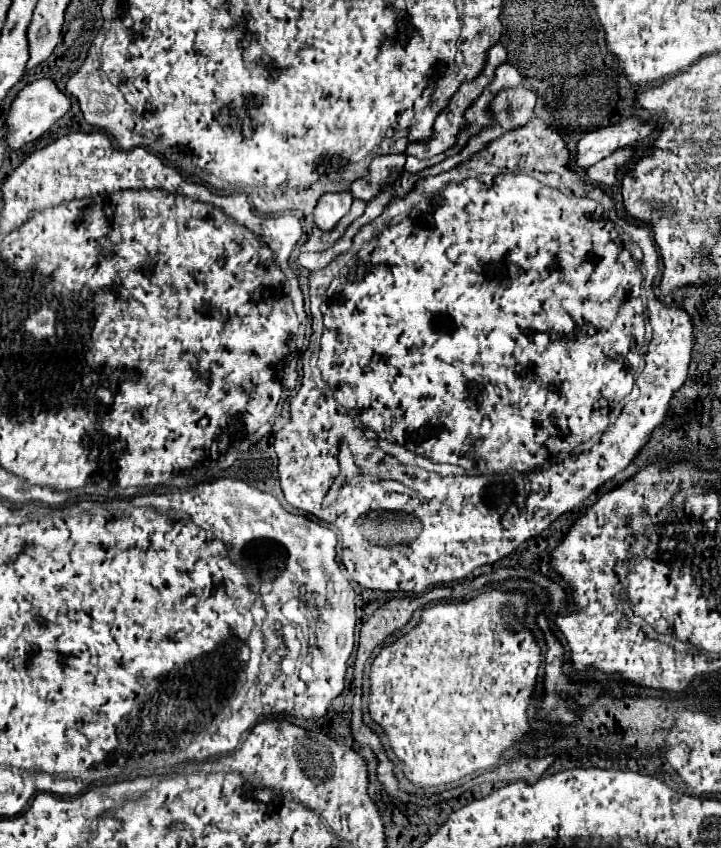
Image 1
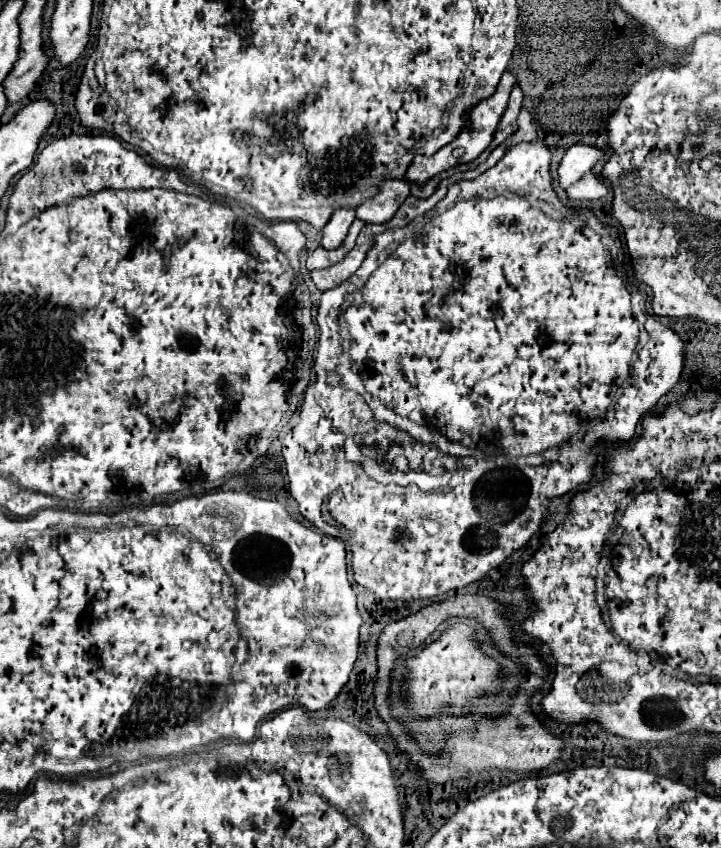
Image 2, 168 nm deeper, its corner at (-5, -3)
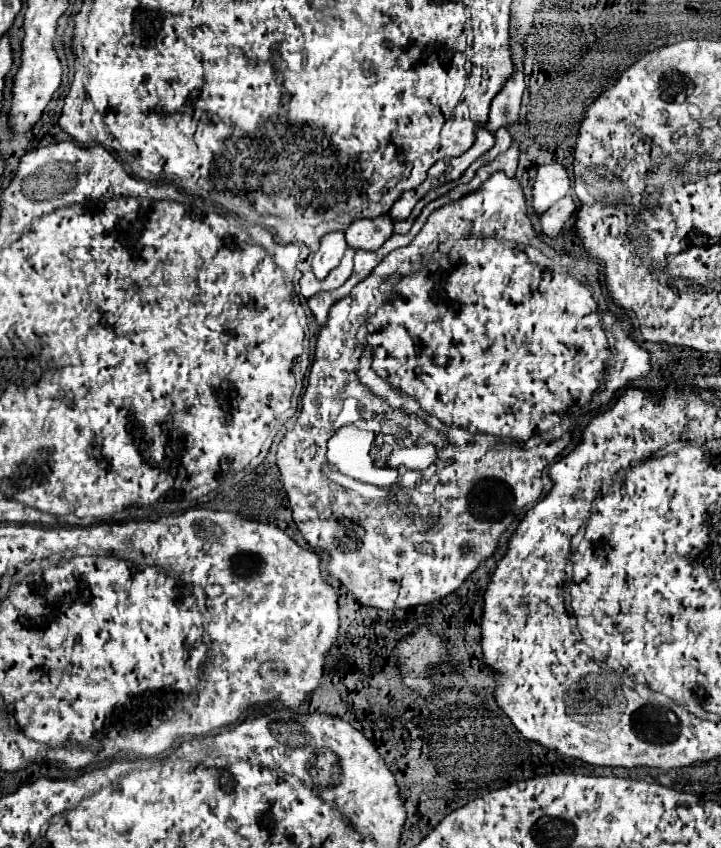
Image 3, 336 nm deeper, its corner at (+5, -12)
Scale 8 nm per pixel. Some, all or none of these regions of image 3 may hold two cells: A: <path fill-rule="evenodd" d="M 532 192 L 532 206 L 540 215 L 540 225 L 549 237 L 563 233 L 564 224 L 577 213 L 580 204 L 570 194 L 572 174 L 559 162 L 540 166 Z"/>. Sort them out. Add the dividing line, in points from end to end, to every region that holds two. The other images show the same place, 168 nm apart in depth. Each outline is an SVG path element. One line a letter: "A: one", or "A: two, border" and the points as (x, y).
A: two, border (569, 194), (560, 197), (540, 215)

